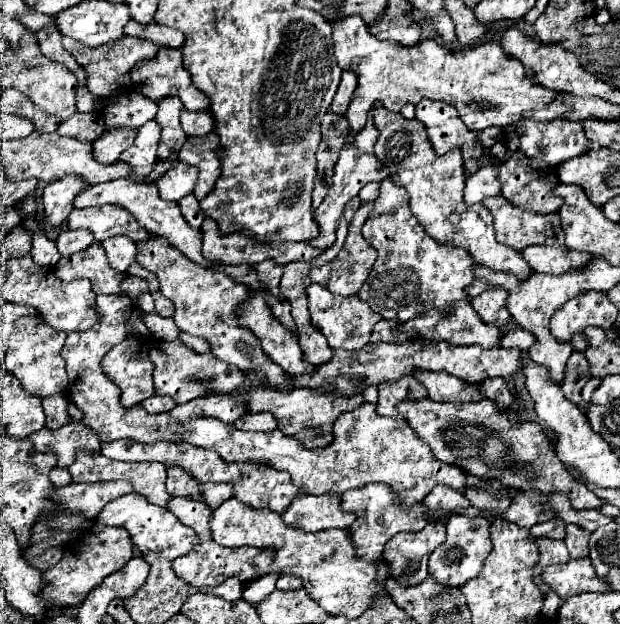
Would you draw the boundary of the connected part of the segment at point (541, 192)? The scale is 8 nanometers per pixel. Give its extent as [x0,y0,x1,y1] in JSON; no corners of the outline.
[498,151,564,213]

